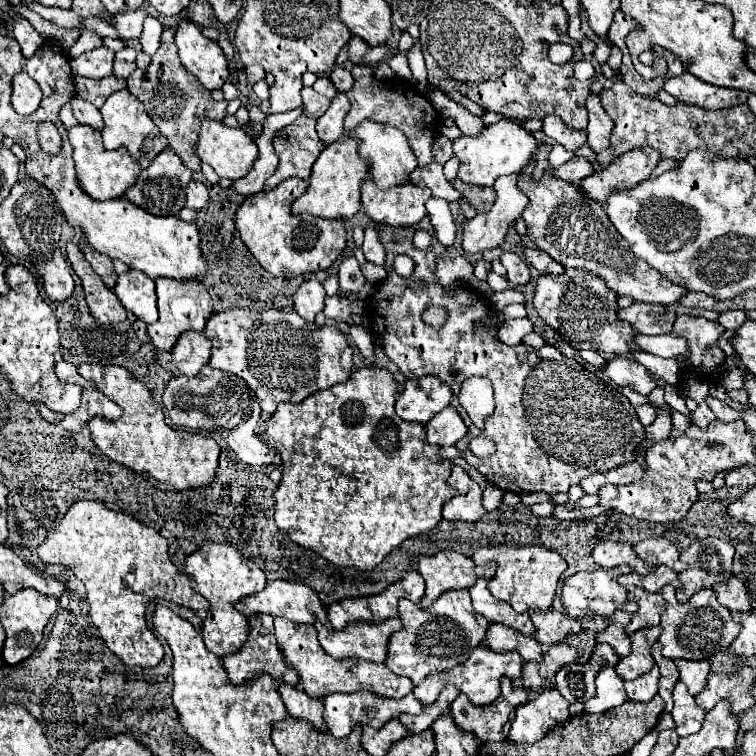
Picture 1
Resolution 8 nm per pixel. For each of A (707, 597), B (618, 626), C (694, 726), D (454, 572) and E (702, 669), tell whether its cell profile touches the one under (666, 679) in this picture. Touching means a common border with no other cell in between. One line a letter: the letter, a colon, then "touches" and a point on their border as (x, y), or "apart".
A: touches (662, 652)
B: apart
C: touches (672, 696)
D: apart
E: touches (678, 670)

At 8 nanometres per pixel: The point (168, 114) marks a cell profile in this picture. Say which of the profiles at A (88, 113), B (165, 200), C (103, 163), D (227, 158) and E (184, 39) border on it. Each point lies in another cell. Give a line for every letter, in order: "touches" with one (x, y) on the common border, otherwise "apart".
A: apart
B: touches (180, 159)
C: apart
D: touches (200, 125)
E: touches (185, 67)

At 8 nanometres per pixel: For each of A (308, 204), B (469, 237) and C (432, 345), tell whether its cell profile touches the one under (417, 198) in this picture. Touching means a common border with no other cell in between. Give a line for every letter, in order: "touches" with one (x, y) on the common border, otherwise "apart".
A: touches (360, 192)
B: apart
C: touches (403, 225)

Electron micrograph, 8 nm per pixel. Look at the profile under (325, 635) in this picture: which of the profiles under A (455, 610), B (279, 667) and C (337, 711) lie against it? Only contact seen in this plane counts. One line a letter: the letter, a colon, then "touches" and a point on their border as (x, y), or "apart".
A: touches (390, 636)
B: apart
C: apart

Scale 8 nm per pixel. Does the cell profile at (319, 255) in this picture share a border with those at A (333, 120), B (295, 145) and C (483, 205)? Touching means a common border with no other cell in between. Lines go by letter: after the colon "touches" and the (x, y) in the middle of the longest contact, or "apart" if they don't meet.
A: apart
B: touches (286, 179)
C: apart

